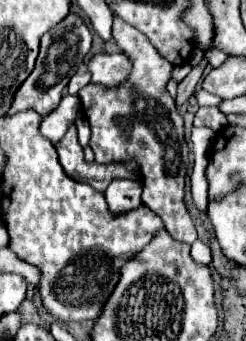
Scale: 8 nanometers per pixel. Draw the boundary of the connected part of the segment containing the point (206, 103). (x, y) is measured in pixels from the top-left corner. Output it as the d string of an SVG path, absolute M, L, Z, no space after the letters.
M203 89L195 93L194 96L197 98L200 107L218 106L222 101L218 96L212 95Z

